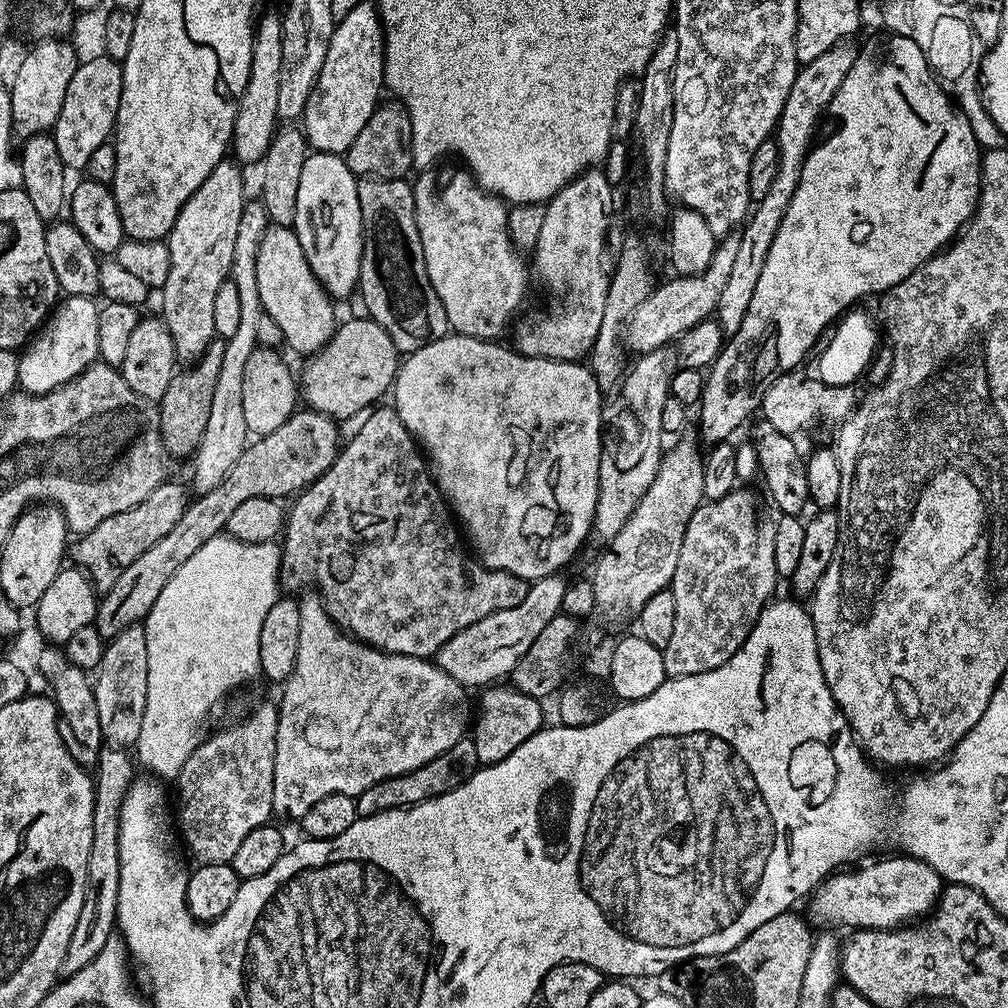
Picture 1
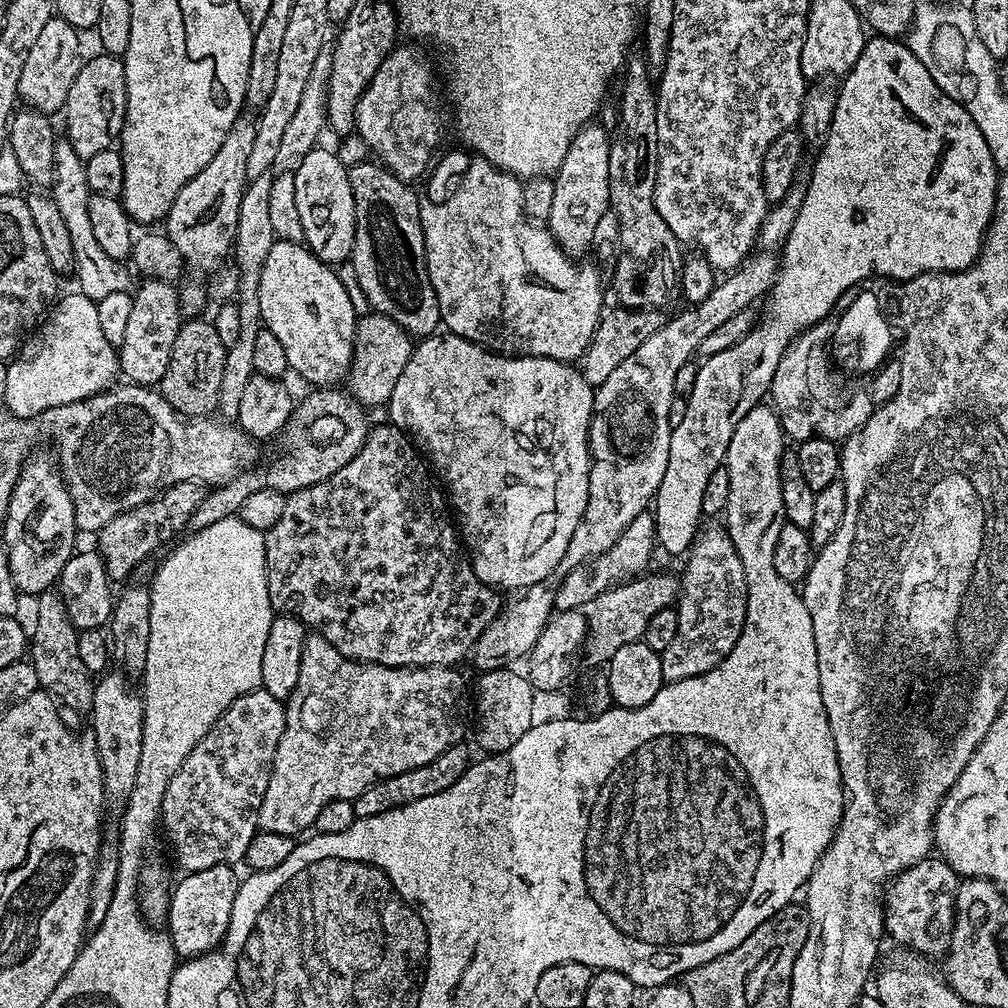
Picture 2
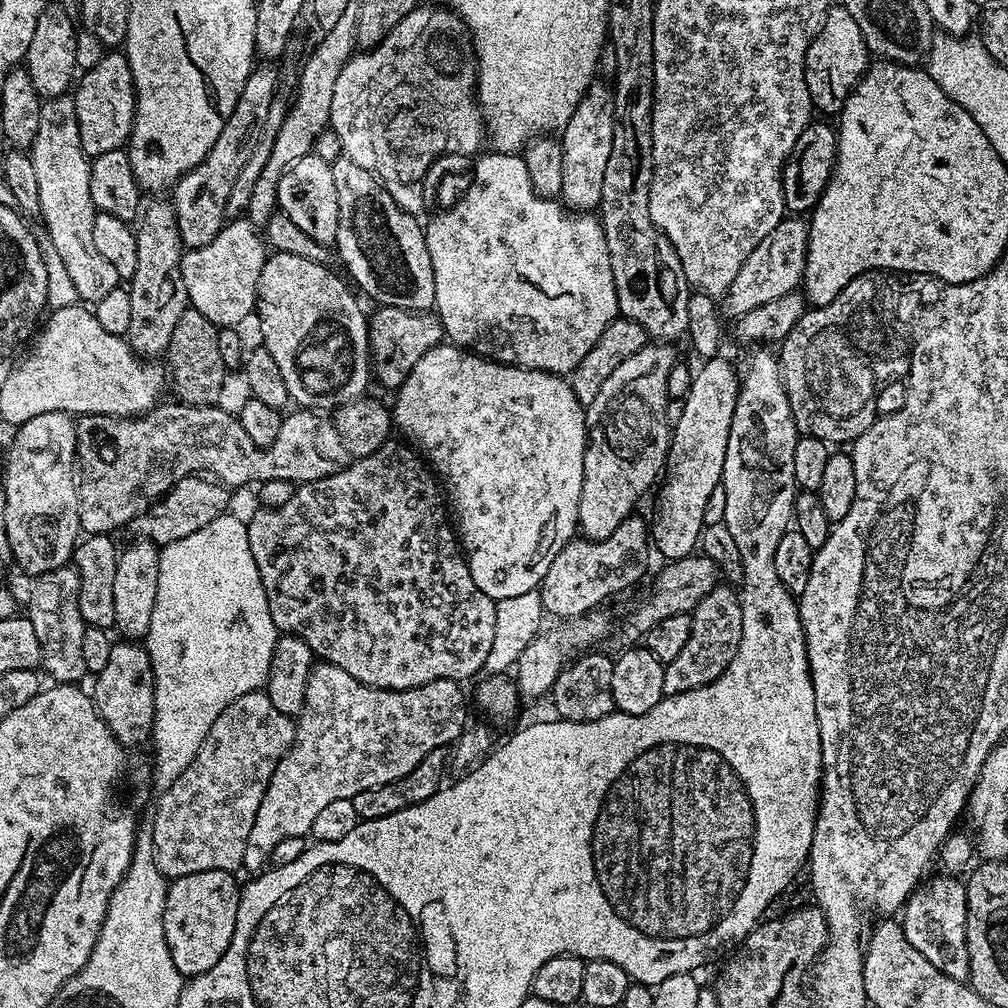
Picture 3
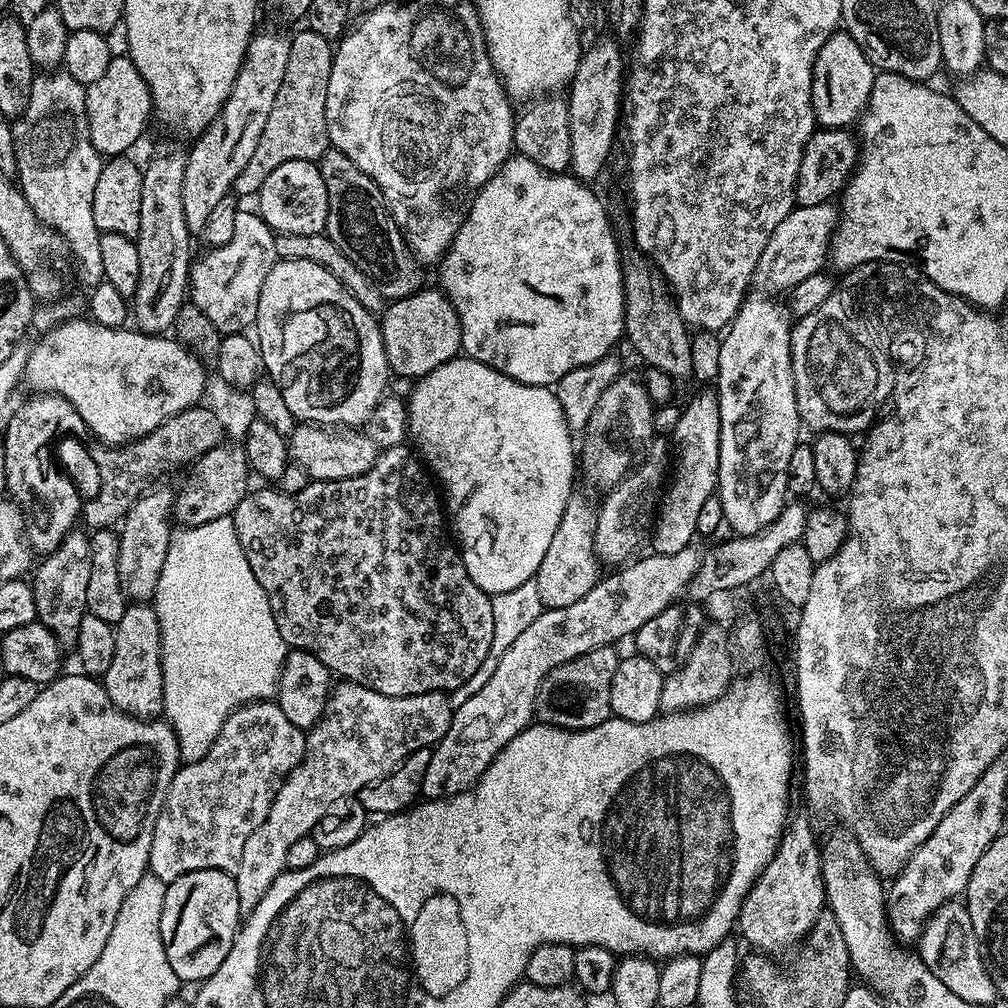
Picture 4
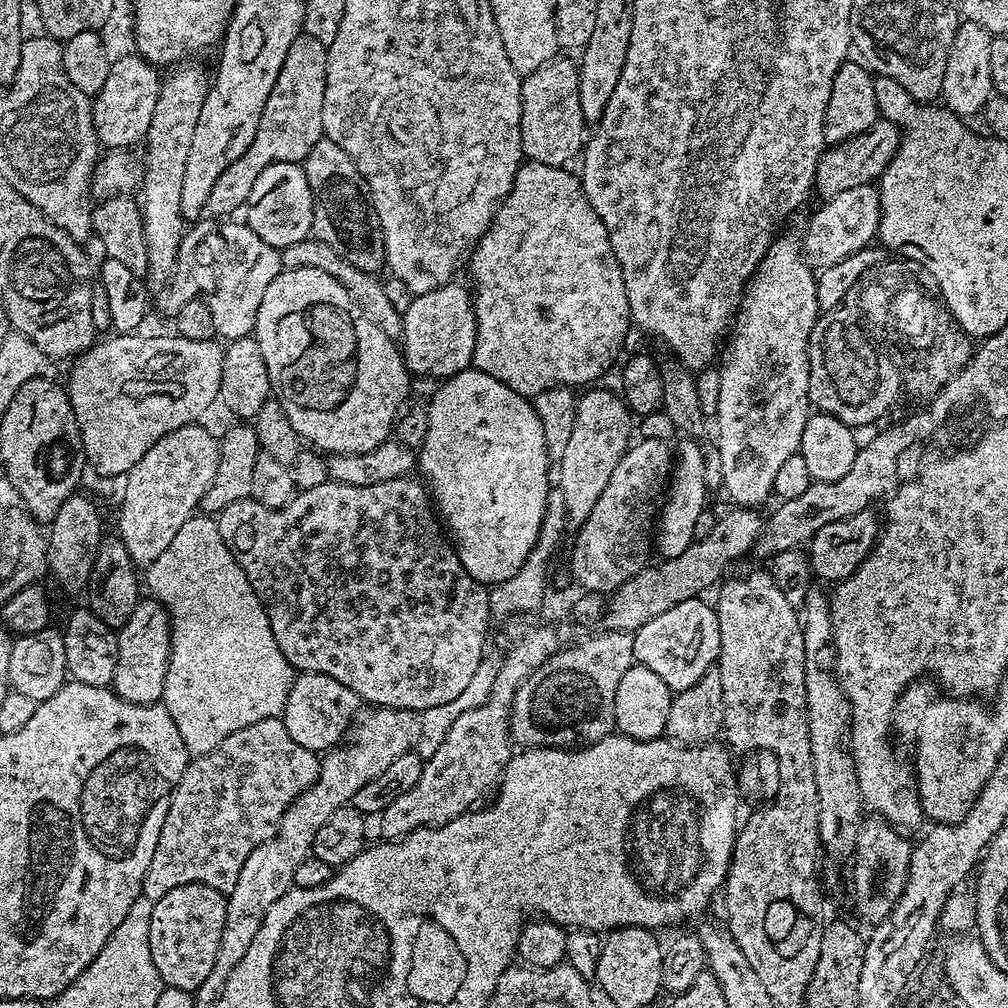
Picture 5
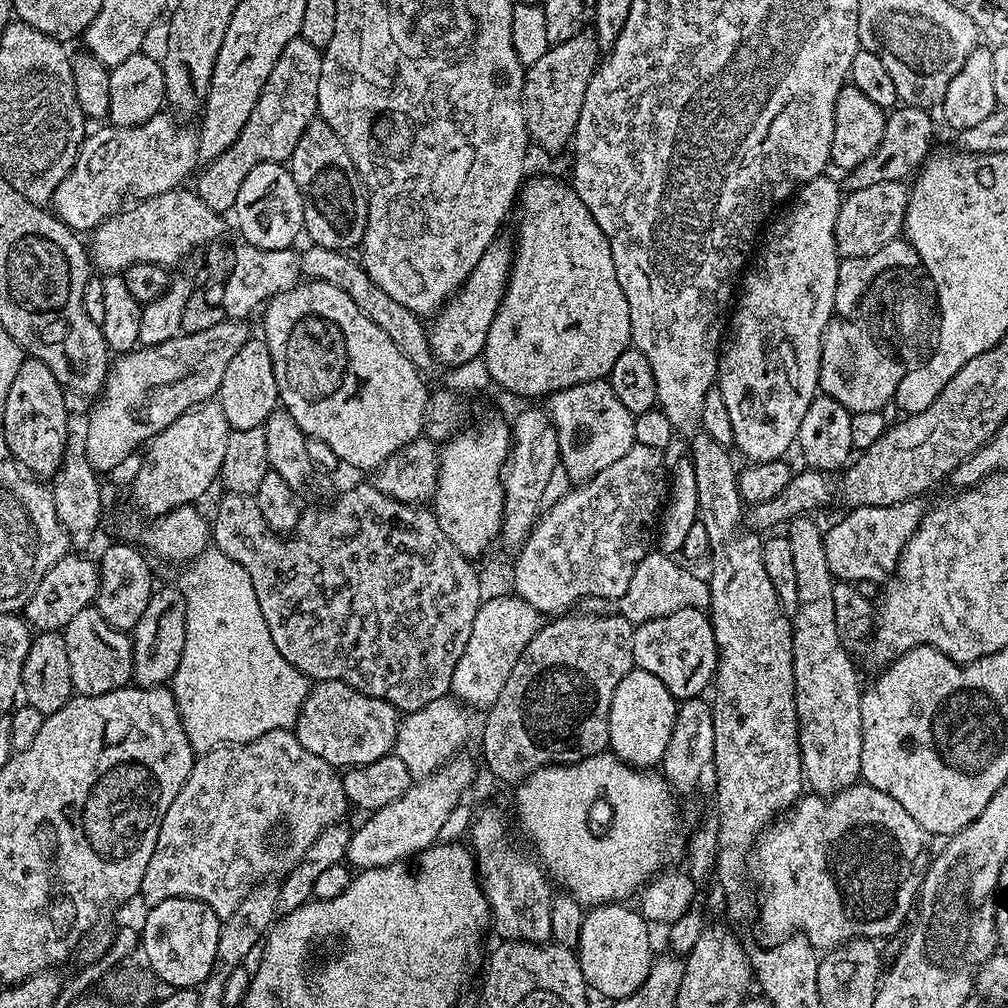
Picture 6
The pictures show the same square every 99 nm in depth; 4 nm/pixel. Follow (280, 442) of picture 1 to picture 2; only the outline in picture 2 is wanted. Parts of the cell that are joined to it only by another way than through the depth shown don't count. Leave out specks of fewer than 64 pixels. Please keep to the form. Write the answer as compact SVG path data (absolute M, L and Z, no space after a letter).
M318 388L310 396L300 399L293 405L290 418L287 420L286 437L288 436L288 453L272 460L269 464L257 463L251 468L240 471L233 480L213 487L207 493L192 515L191 527L199 530L218 522L227 516L239 513L246 498L258 490L278 490L291 494L306 490L342 470L350 458L366 442L370 431L364 412L365 407L351 396L351 393L338 388Z

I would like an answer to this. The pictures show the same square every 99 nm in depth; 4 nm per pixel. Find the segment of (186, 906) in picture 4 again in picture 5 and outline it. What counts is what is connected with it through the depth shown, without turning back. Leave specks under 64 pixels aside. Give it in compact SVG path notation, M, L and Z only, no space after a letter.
M205 884L178 886L153 903L150 958L154 958L154 966L167 987L195 993L206 974L214 970L218 942L222 942L222 928L226 926L227 905L225 893Z

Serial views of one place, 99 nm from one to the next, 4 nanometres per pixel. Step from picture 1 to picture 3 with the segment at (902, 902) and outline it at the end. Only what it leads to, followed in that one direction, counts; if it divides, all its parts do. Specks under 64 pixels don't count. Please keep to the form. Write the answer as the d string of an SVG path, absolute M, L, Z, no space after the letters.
M939 874L931 880L925 879L909 896L902 909L902 923L904 933L926 958L926 962L934 962L938 970L942 970L950 978L967 981L968 971L968 943L966 942L966 906L968 905L968 890L963 879L952 874Z

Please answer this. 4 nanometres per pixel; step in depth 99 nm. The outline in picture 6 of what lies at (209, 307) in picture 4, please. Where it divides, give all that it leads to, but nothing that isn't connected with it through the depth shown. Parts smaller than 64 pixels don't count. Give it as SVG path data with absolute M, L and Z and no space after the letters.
M237 243L236 253L232 256L232 269L224 280L222 307L225 317L244 320L261 306L267 305L273 296L295 288L301 283L300 252L292 248L282 250L262 250L253 244Z

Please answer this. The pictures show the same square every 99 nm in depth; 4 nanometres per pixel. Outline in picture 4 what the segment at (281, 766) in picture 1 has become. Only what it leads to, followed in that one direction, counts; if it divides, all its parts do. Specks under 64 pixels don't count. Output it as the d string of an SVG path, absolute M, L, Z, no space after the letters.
M340 682L337 688L335 685L331 689L323 714L307 729L304 754L299 764L280 781L276 797L268 808L262 826L250 833L246 844L242 846L242 858L234 873L241 909L251 910L260 899L261 892L285 871L288 849L312 833L315 824L326 814L328 807L338 799L355 797L366 786L376 784L390 775L406 757L414 754L414 750L432 748L444 737L454 711L454 704L448 700L451 699L445 693L432 692L422 696L391 698L389 702L382 694L351 682Z

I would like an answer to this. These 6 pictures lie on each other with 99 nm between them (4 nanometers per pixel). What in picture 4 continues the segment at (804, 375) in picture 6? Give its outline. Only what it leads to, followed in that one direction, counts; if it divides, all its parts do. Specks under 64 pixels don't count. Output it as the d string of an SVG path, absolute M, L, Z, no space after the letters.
M749 295L740 305L730 327L720 340L718 354L720 369L714 381L720 402L718 495L724 511L723 523L727 527L732 527L731 531L737 536L758 536L764 532L774 522L774 518L778 518L789 495L790 454L794 454L798 443L796 431L801 431L802 425L794 394L794 374L790 354L793 321L788 320L790 312L785 305L784 308L764 296Z

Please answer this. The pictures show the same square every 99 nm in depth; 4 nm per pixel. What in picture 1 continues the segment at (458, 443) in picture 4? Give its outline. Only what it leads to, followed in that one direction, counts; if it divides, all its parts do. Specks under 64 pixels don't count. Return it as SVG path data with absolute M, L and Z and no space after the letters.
M449 334L441 338L441 340L435 340L426 346L422 346L422 350L407 353L407 355L403 357L402 363L396 374L396 383L394 385L396 401L394 401L394 407L398 414L398 418L402 418L406 430L416 439L417 445L422 449L427 463L430 465L432 479L436 481L436 487L439 488L441 496L444 497L449 509L454 513L455 519L458 521L459 527L462 529L463 535L466 537L467 543L470 545L475 559L479 560L485 568L493 568L499 572L509 572L518 578L531 582L534 580L541 580L543 576L559 573L561 571L560 567L562 567L563 564L579 550L580 543L582 543L587 536L590 536L590 533L592 532L592 519L596 513L596 503L598 502L598 478L600 477L600 445L602 443L602 399L600 400L600 395L602 395L602 389L600 383L596 381L596 376L592 373L591 367L585 366L583 363L573 362L571 360L547 360L541 356L524 356L521 352L515 351L511 347L508 347L509 349L503 348L502 345L503 343L500 342L479 340L473 336Z

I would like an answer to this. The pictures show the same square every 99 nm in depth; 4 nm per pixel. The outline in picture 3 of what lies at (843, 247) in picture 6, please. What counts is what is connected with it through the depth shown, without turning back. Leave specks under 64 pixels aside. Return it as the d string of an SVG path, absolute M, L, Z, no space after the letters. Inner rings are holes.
M785 218L780 221L746 258L742 270L734 278L732 285L722 300L722 308L737 318L763 303L782 298L787 292L797 291L804 279L804 263L808 253L808 225L800 218ZM792 219L792 220L791 220ZM801 220L801 221L800 221ZM724 303L724 304L723 304Z

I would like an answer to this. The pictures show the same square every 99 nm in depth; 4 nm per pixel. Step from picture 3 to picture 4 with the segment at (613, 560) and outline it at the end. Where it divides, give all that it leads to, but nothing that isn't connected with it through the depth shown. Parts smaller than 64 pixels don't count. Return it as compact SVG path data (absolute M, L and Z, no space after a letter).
M573 494L566 502L562 522L558 530L554 530L554 539L546 550L546 558L542 558L542 566L538 566L534 577L545 609L571 606L578 602L578 598L586 598L586 594L594 590L596 581L601 579L602 564L596 552L597 515L597 507L580 494Z

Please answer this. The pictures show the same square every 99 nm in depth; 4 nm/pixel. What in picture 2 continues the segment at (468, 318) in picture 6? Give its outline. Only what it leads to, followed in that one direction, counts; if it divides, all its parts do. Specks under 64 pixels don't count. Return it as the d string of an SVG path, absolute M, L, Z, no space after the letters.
M373 311L367 315L361 315L356 322L356 355L352 357L352 369L346 377L346 388L353 399L363 406L384 406L390 394L394 394L394 382L398 382L402 370L406 370L406 362L410 362L414 340L389 316Z

